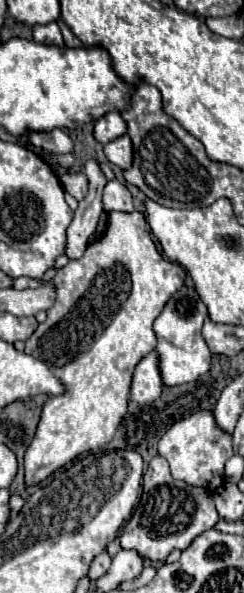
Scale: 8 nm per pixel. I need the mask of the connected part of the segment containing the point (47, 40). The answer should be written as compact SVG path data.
M56 22L44 24L44 26L34 26L34 42L42 42L42 44L58 44L62 46L62 34Z

